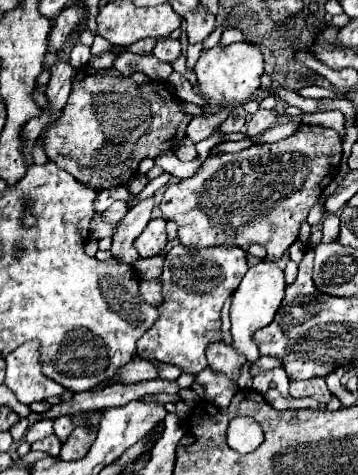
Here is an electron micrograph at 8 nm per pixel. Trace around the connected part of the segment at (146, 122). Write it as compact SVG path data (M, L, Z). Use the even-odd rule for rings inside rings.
M84 65L72 85L70 99L64 107L62 117L48 129L44 137L46 155L76 181L102 191L114 185L126 185L136 173L138 163L146 157L158 157L164 151L174 151L186 137L186 127L192 115L184 113L184 103L170 91L166 83L160 85L136 85L130 77L124 77L116 69L94 69Z

